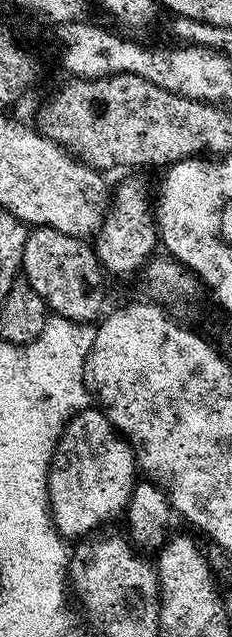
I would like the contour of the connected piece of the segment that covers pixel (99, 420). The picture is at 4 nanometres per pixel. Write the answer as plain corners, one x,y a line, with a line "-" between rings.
87,407
73,414
63,426
46,473
47,502
55,530
66,539
78,539
99,530
96,528
102,523
125,510
137,471
130,444
99,408

